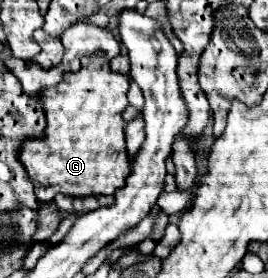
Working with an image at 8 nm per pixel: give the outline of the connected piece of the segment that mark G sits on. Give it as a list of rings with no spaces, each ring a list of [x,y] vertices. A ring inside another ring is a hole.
[[[103,53],[89,57],[88,67],[81,67],[77,73],[65,75],[57,87],[47,87],[41,91],[41,105],[47,117],[47,127],[41,139],[25,139],[19,149],[19,159],[35,187],[35,197],[39,203],[51,203],[57,193],[69,197],[89,197],[89,195],[113,195],[117,187],[123,187],[131,163],[125,149],[125,121],[121,117],[127,107],[127,89],[129,77],[113,73]]]

